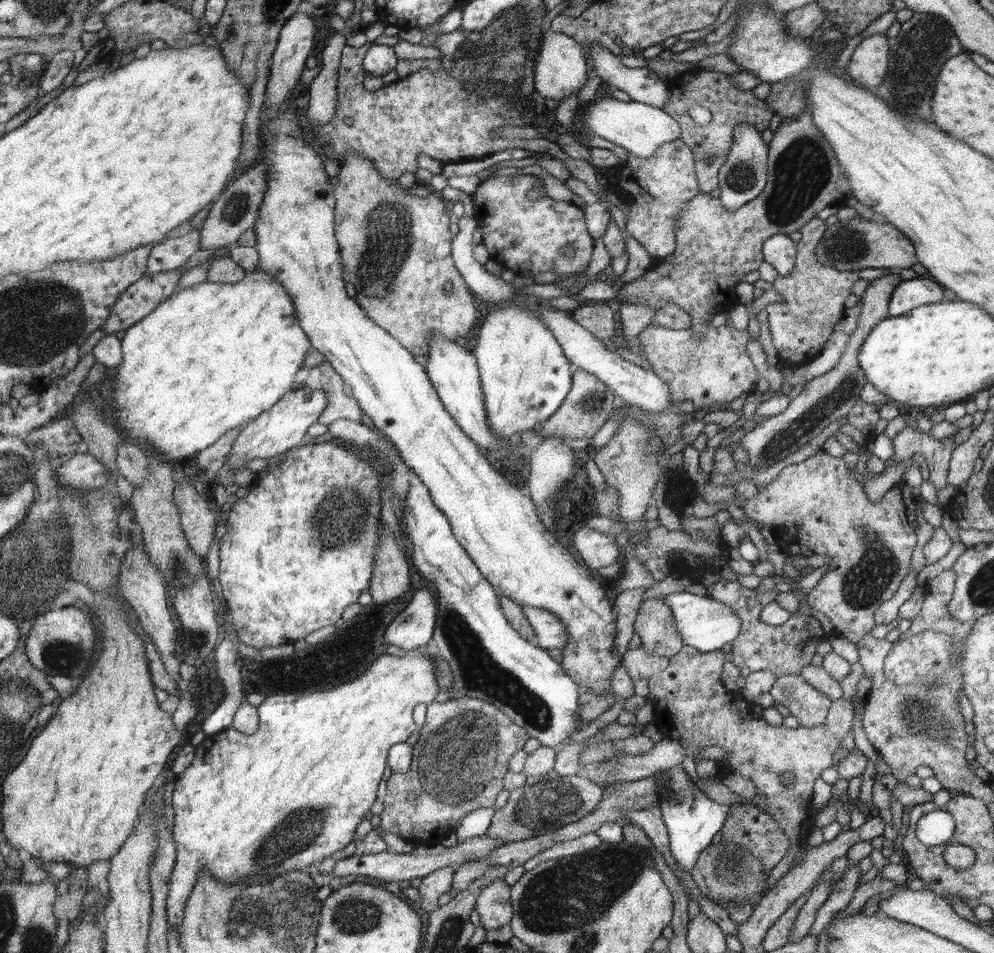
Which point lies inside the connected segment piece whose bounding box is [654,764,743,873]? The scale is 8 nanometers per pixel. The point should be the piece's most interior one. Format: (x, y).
(692, 819)

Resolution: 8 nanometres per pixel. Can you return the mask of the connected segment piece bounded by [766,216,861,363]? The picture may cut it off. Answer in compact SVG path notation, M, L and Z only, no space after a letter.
M818 216L800 229L801 239L796 242L797 255L793 271L788 276L779 276L772 283L773 289L786 302L774 302L766 306L770 336L778 356L790 362L810 363L818 352L823 351L822 346L826 346L828 336L832 336L832 326L842 319L844 302L850 296L850 288L861 279L858 271L843 271L820 264L816 250L827 227L825 219Z

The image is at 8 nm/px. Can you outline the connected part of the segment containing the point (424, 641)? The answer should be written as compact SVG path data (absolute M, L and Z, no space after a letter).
M424 586L414 593L408 606L390 622L383 641L407 652L421 650L432 642L436 620L438 606L435 594Z

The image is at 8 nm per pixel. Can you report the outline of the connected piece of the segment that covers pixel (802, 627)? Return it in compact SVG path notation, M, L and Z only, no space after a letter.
M724 580L707 587L707 595L710 598L727 604L741 620L739 636L731 642L730 657L731 661L744 672L770 671L777 678L787 674L799 675L800 669L812 662L812 656L818 652L820 642L827 638L818 618L809 617L799 611L792 613L784 624L774 626L762 622L760 620L762 609L774 601L778 593L780 592L776 589L756 593L754 589Z

